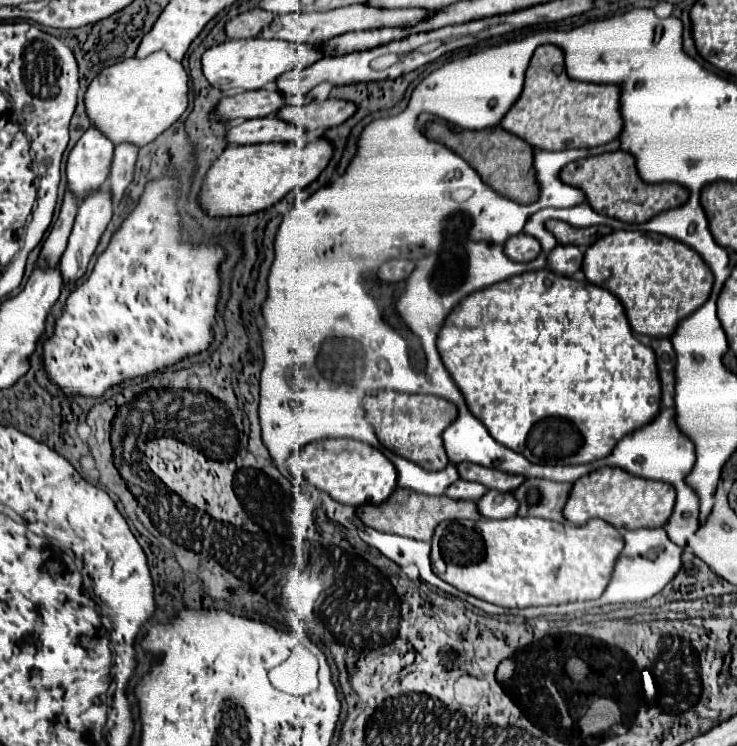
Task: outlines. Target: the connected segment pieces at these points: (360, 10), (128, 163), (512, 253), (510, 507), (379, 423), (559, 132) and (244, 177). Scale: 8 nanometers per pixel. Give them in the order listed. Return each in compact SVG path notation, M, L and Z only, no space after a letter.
M354 5L354 7L340 7L334 11L322 11L322 13L288 13L288 15L278 15L260 35L264 39L282 39L290 41L294 45L316 45L320 41L332 39L334 35L342 35L348 31L364 31L364 29L374 29L374 27L390 27L394 23L414 23L414 19L422 19L430 15L426 9L376 9L368 5Z
M128 143L114 149L114 161L112 161L110 177L108 177L108 189L110 189L110 197L112 197L114 207L120 203L126 187L132 181L136 155L138 155L138 147L130 147Z
M518 233L518 235L510 237L504 243L504 251L506 251L506 257L508 259L514 259L514 261L530 261L530 259L536 259L538 257L540 243L538 243L538 239L530 237L526 233Z
M486 491L486 495L478 501L478 511L486 519L508 519L514 517L518 511L518 501L512 493L500 491Z
M380 389L374 393L367 392L362 405L365 419L374 427L376 437L384 447L428 471L440 471L448 465L442 433L458 415L454 403L436 395L408 395Z
M540 45L526 69L524 89L500 125L534 149L598 147L616 139L622 131L620 89L616 85L594 85L570 79L564 71L562 51L556 45Z
M316 139L304 147L296 147L294 143L226 147L204 177L198 193L200 207L210 217L242 217L264 211L292 189L310 185L324 171L330 157L332 145L326 139Z

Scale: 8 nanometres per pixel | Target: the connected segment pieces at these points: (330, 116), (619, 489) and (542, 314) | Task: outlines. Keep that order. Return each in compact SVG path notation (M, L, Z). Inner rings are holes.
M326 99L324 103L304 103L300 107L284 105L276 117L296 125L302 131L316 131L316 129L330 129L344 123L356 111L354 103L340 101L340 99Z
M600 467L572 485L570 497L564 505L564 519L572 525L582 525L588 519L604 519L616 529L642 529L642 527L662 527L672 515L676 501L676 491L664 481L650 481L626 473L618 467Z
M548 269L528 271L522 275L510 277L506 281L494 283L482 291L470 293L446 317L446 321L438 333L436 345L438 345L438 353L442 357L446 371L450 373L456 387L464 395L464 401L466 401L468 409L472 411L472 415L486 425L488 433L498 443L524 455L528 461L532 461L536 465L578 465L578 463L590 463L590 461L602 459L602 457L610 455L614 445L624 435L650 423L650 419L654 419L654 415L660 409L660 379L658 379L654 351L648 345L642 345L634 337L634 333L630 331L630 325L626 323L624 307L622 307L622 303L618 303L618 297L610 295L610 291L606 291L602 287L594 287L588 281L576 281L572 277L554 275Z

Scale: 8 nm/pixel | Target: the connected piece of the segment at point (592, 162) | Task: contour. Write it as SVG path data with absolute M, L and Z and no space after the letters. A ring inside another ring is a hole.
M624 151L604 153L568 163L560 171L560 179L566 185L578 187L586 195L586 201L594 211L626 223L646 223L660 211L680 207L688 201L688 189L678 183L644 183L638 177L634 157Z

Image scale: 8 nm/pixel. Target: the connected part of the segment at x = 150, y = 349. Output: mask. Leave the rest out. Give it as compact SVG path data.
M174 177L148 183L138 207L126 217L122 227L112 235L108 249L98 257L92 275L70 293L62 317L56 321L54 337L44 343L42 354L50 379L66 389L68 395L100 397L124 379L172 367L186 355L200 353L210 345L220 291L214 261L222 261L226 253L218 245L196 245L182 237L174 207L176 193L178 181Z

